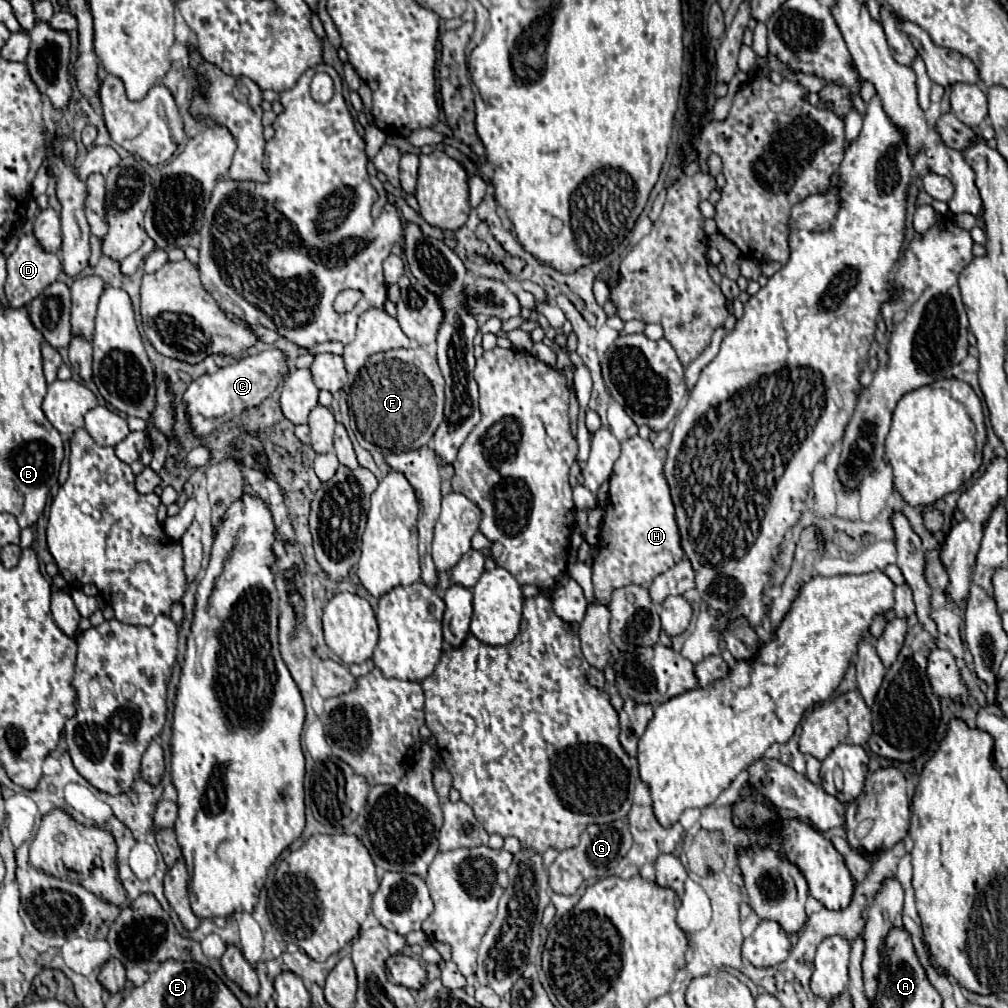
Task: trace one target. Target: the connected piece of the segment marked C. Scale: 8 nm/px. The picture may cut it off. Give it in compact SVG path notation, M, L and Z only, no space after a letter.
M271 349L253 357L245 357L229 367L219 369L213 375L203 375L193 379L183 393L183 401L195 437L207 437L223 423L231 421L233 417L241 415L251 407L257 407L265 397L269 397L277 389L279 381L287 373L287 365L289 363L283 357L283 353L279 349Z

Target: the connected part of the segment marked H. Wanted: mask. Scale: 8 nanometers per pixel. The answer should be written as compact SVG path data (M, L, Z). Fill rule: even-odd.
M639 435L621 445L621 457L613 467L615 477L609 485L609 503L601 523L599 555L593 563L595 597L605 607L615 589L627 585L649 587L657 575L683 559L669 485L663 477L663 459L665 451L655 451L651 441Z

